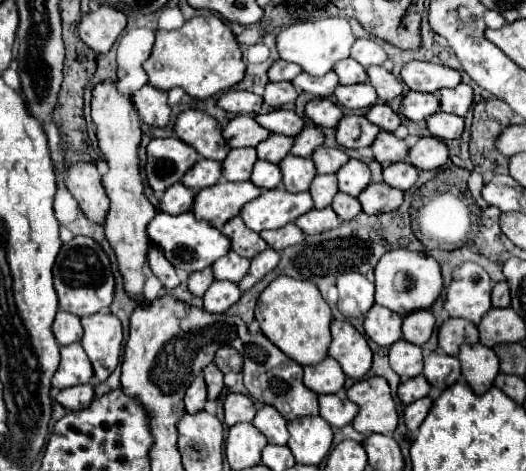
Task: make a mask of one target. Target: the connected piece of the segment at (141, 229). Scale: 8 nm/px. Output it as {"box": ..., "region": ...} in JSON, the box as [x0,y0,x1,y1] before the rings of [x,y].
{"box":[93,81,157,303],"region":[[[103,81],[95,85],[93,89],[93,123],[97,129],[97,141],[99,149],[109,165],[109,171],[101,177],[105,193],[111,201],[109,215],[105,219],[105,235],[109,243],[115,249],[117,261],[119,261],[119,271],[125,277],[125,289],[129,295],[141,303],[143,299],[143,265],[147,259],[147,249],[149,249],[149,237],[147,237],[147,225],[157,213],[151,201],[145,195],[143,179],[139,173],[139,143],[141,143],[141,119],[137,111],[133,109],[133,103],[129,97],[123,97],[117,93],[115,81]]]}

